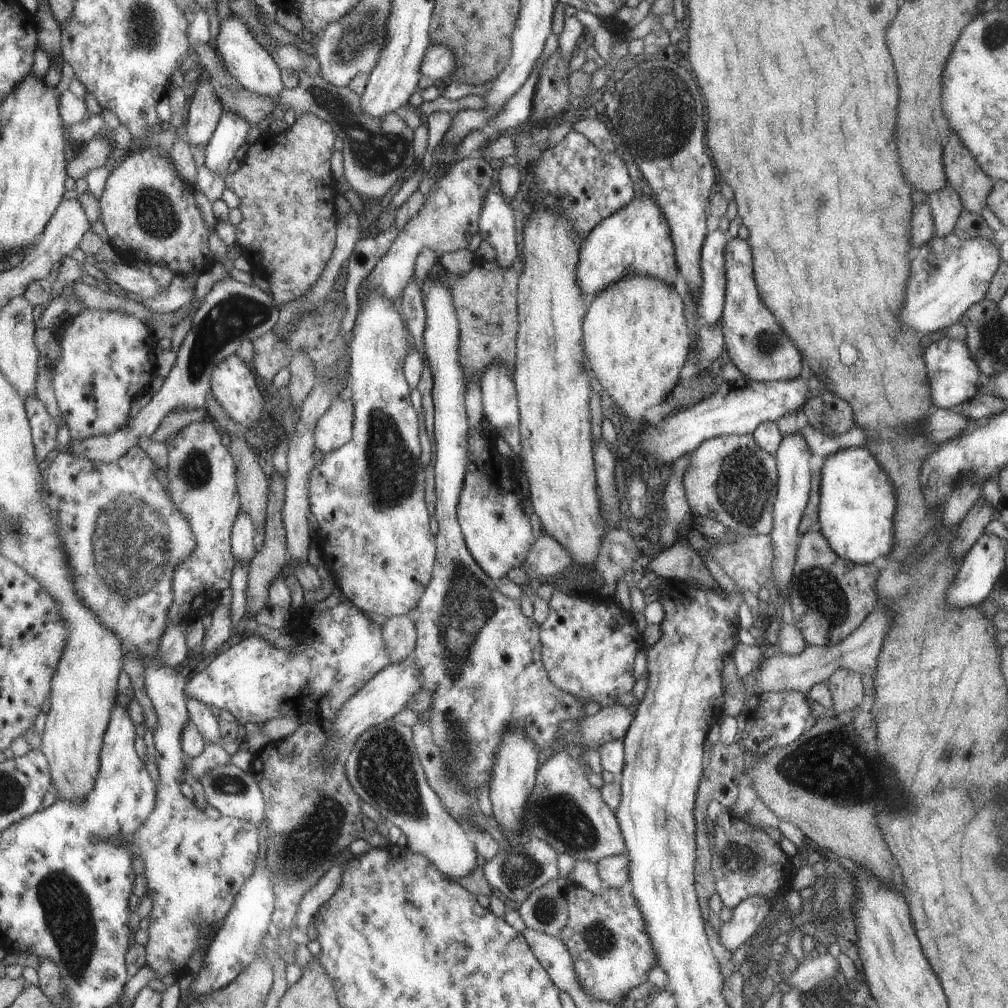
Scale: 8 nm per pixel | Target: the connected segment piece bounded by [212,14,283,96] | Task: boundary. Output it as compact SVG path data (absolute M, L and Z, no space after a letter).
M232 14L223 18L219 25L219 34L212 46L219 51L223 68L242 89L259 96L279 96L283 86L280 78L280 69L273 58L252 37L252 33L241 24Z

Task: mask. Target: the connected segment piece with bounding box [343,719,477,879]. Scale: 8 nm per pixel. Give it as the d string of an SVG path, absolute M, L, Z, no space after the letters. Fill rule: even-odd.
M392 719L367 728L343 760L346 780L358 798L375 809L387 825L394 825L405 835L411 852L429 857L439 872L453 879L468 876L476 868L477 850L473 841L442 808L441 798L431 789L418 760L410 728Z

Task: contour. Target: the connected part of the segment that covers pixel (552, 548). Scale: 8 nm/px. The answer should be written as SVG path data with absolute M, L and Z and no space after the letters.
M549 535L539 536L527 550L525 560L519 568L523 570L527 579L547 581L571 565L571 558L567 550L557 544Z

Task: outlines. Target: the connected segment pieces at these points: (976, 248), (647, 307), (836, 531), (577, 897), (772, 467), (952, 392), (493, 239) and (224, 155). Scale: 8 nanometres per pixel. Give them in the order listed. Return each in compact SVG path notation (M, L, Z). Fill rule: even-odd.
M952 233L943 238L932 237L915 250L911 258L906 295L903 308L899 310L901 324L909 326L909 330L918 335L934 333L953 325L971 304L984 299L1000 266L997 248L985 237L962 240Z
M627 276L627 278L619 280L618 283L607 287L605 291L592 297L589 301L590 308L587 310L586 319L583 320L583 349L586 352L585 358L587 358L595 378L599 382L598 390L607 393L613 405L619 408L619 412L634 422L641 422L647 419L649 410L653 407L661 406L667 400L667 396L674 391L675 386L677 386L679 370L681 370L681 366L685 362L685 348L689 350L689 344L691 344L689 334L685 336L685 330L687 330L685 328L686 320L683 320L685 312L683 311L681 298L675 294L676 291L675 287L667 285L665 281L657 280L657 278L651 276Z
M866 447L843 448L825 458L819 478L817 529L840 557L867 564L895 546L894 514L898 498L894 482Z
M571 885L567 887L565 893L565 908L567 921L557 937L572 958L575 982L587 996L601 1002L613 1003L613 998L625 997L631 988L645 982L647 972L655 965L657 958L650 938L647 937L642 914L639 913L634 897L630 893L619 894L617 889L604 887L599 894L594 894L585 888Z
M750 434L705 440L689 453L689 464L682 475L684 496L692 515L715 520L739 535L749 536L771 532L777 482L776 458L761 450Z
M942 337L936 342L932 342L924 350L927 376L930 376L930 398L933 402L934 409L950 409L957 407L958 404L965 403L978 394L979 389L979 369L975 365L965 342L949 340Z
M491 186L483 196L478 217L478 233L482 243L495 248L494 261L501 268L509 268L517 256L513 216L515 204L510 202L496 186Z
M222 112L210 142L205 147L204 166L220 178L224 178L225 170L234 157L239 145L247 138L253 127L241 116L233 112Z

